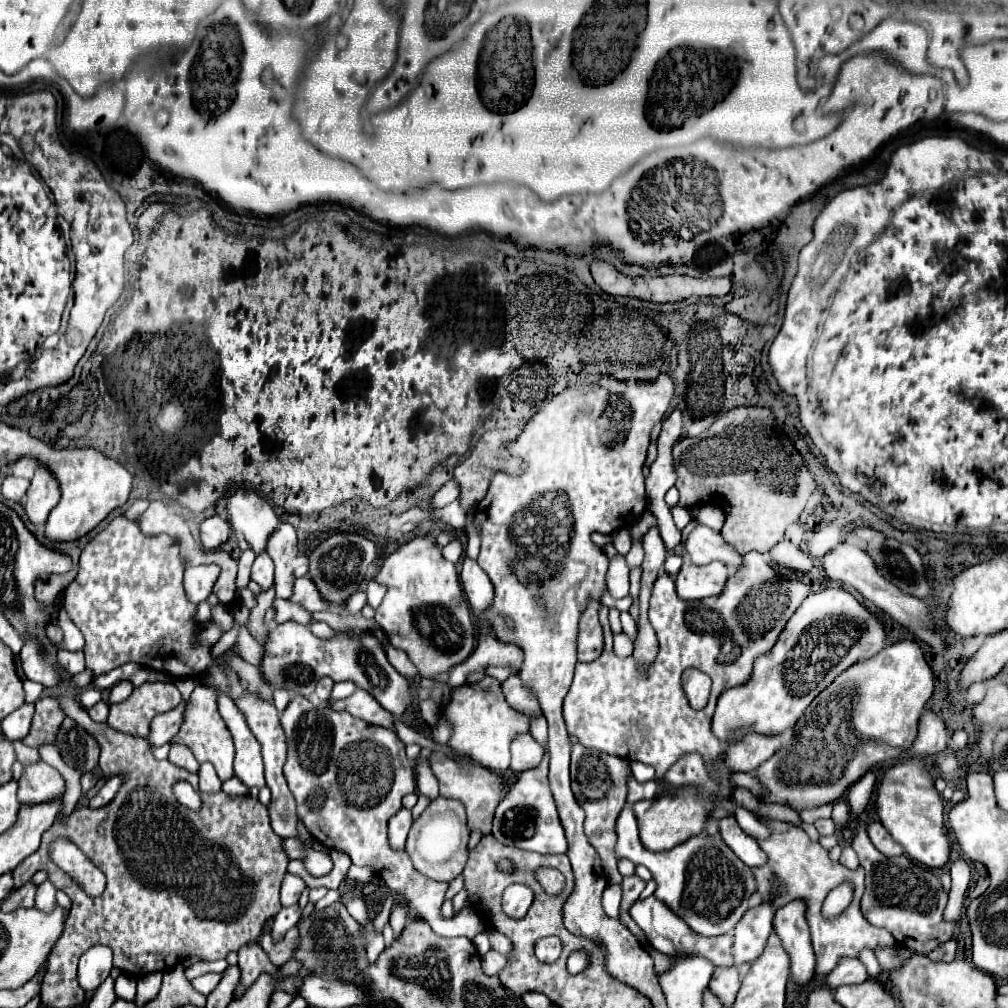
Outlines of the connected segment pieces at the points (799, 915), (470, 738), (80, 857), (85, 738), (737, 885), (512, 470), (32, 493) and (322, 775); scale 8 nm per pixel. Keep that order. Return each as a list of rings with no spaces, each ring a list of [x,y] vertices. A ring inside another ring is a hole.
[[[797,899],[777,909],[773,927],[775,927],[775,933],[779,931],[783,949],[789,955],[791,975],[795,983],[801,987],[809,985],[815,975],[815,955],[813,955],[813,947],[809,939],[809,927],[805,921],[803,901]]]
[[[489,675],[477,683],[463,683],[451,689],[449,705],[441,711],[441,715],[453,725],[453,733],[447,745],[459,755],[465,755],[473,763],[491,771],[507,771],[511,759],[511,741],[523,733],[529,733],[529,719],[507,705],[501,683]]]
[[[57,837],[49,847],[49,859],[67,871],[76,883],[89,895],[101,895],[105,889],[105,875],[89,863],[89,859],[81,853],[81,849],[65,839]]]
[[[65,717],[55,743],[65,763],[81,773],[93,771],[99,761],[99,743],[73,719]]]
[[[625,805],[619,813],[617,825],[617,845],[615,855],[617,859],[629,859],[635,865],[645,865],[651,869],[653,879],[657,881],[657,895],[671,891],[671,903],[665,903],[671,911],[675,911],[687,925],[703,935],[703,937],[715,937],[725,935],[735,929],[739,919],[749,909],[747,899],[755,891],[755,879],[749,867],[715,835],[697,835],[689,841],[663,851],[663,853],[651,853],[641,845],[637,820],[632,810],[632,805]]]
[[[513,427],[513,429],[493,429],[493,431],[487,431],[475,445],[475,449],[471,451],[471,455],[459,463],[453,471],[453,481],[459,485],[461,493],[459,493],[459,501],[465,509],[471,509],[475,503],[479,503],[487,489],[489,489],[489,483],[491,483],[491,477],[495,471],[501,471],[501,473],[507,473],[507,475],[521,475],[523,469],[525,469],[525,463],[519,459],[519,457],[513,457],[509,451],[507,451],[507,443],[513,441],[517,435],[519,435],[519,427]]]
[[[37,467],[23,503],[29,521],[33,525],[43,525],[51,509],[59,503],[59,495],[59,483],[55,477],[45,467]]]
[[[293,697],[280,718],[281,725],[289,743],[289,757],[285,763],[285,779],[289,789],[297,801],[297,815],[319,843],[329,849],[339,849],[351,855],[355,865],[365,865],[373,869],[373,875],[385,883],[385,887],[403,897],[405,903],[423,917],[431,929],[441,937],[459,937],[465,935],[473,939],[484,930],[484,918],[475,909],[463,909],[451,918],[441,917],[441,903],[449,883],[437,883],[423,877],[415,871],[409,855],[405,851],[393,851],[387,841],[387,821],[401,809],[401,799],[407,793],[413,793],[415,783],[415,761],[409,761],[405,755],[403,741],[395,735],[395,731],[367,725],[363,719],[355,719],[353,715],[341,711],[333,711],[329,707],[319,707],[307,701],[305,697]]]

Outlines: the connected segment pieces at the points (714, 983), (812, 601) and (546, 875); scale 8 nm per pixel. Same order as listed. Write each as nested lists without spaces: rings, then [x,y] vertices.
[[[717,967],[713,971],[709,991],[715,993],[715,997],[721,1001],[723,1007],[731,1007],[739,991],[739,985],[741,985],[741,979],[737,973],[737,967],[727,967],[727,969]]]
[[[841,587],[821,589],[813,595],[809,595],[801,607],[793,613],[793,617],[787,621],[785,631],[779,635],[777,645],[771,649],[771,653],[761,655],[755,659],[755,667],[751,673],[751,679],[739,687],[731,687],[723,691],[717,699],[715,715],[713,715],[713,733],[721,741],[735,741],[737,733],[783,733],[787,727],[793,727],[797,719],[803,715],[803,711],[809,707],[809,703],[827,687],[831,685],[847,667],[855,665],[857,661],[869,659],[871,655],[877,655],[885,647],[885,629],[877,621],[873,613],[869,613],[851,593],[847,593]]]
[[[539,867],[535,877],[547,895],[559,895],[565,889],[565,877],[553,867]]]

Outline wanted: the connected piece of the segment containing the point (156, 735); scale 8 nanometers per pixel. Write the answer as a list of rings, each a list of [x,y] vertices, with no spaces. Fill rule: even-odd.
[[[181,703],[179,707],[175,707],[173,711],[167,711],[163,715],[157,715],[153,721],[151,721],[151,731],[149,735],[145,737],[145,741],[149,743],[149,747],[161,747],[162,745],[169,743],[171,737],[179,731],[179,725],[183,721],[183,711],[185,711],[185,703]]]

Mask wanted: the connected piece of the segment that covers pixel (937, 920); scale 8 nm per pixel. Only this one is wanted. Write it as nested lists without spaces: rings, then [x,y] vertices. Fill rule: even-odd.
[[[863,825],[857,829],[851,847],[859,855],[861,867],[865,869],[865,893],[861,897],[861,911],[871,925],[887,929],[899,945],[911,947],[921,955],[927,955],[937,945],[953,939],[957,925],[943,921],[947,893],[943,891],[941,881],[933,871],[925,871],[905,855],[887,859],[875,849]]]

